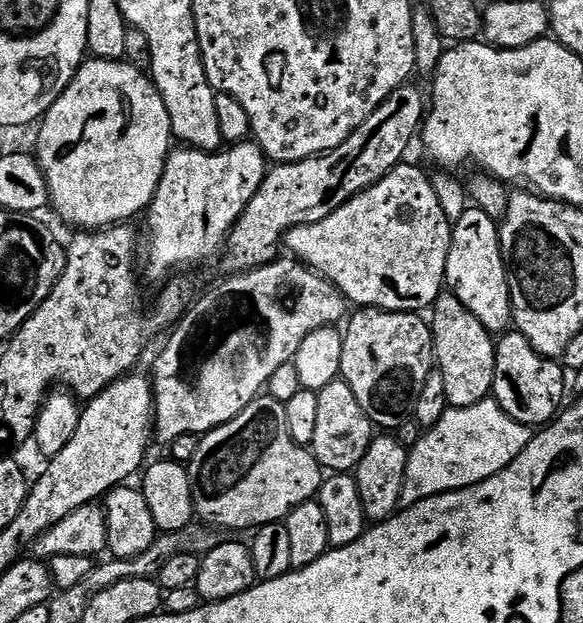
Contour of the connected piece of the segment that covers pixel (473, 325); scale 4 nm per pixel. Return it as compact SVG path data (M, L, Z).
M444 291L435 300L429 313L431 338L435 344L437 371L445 383L445 395L448 406L454 408L471 407L492 396L495 379L496 338L457 299L454 293Z

